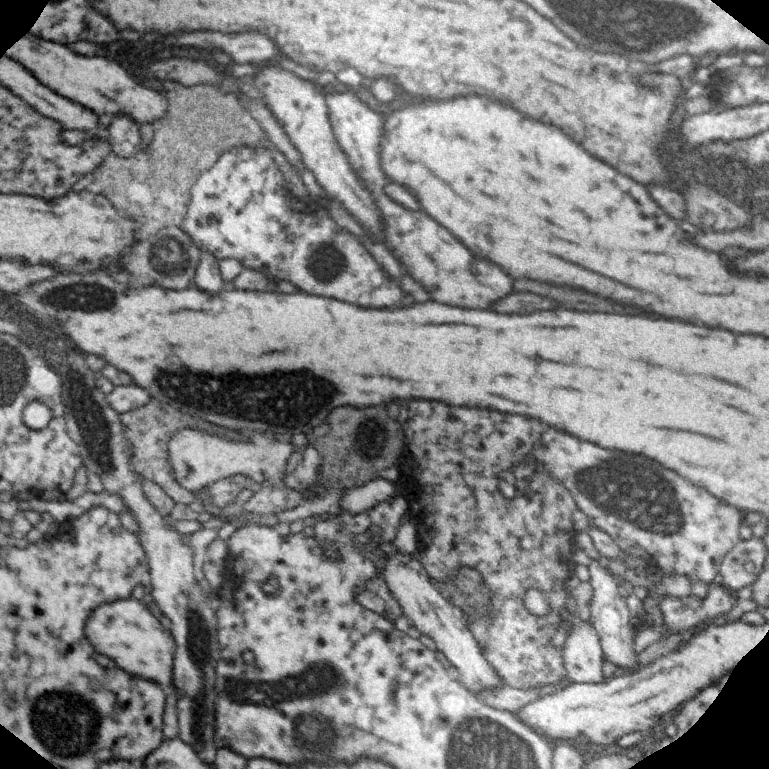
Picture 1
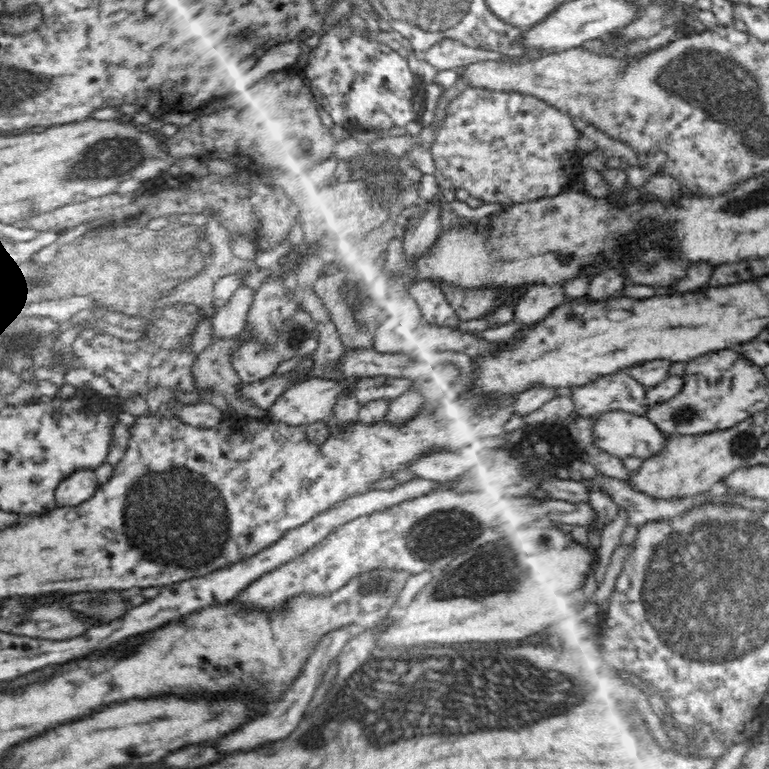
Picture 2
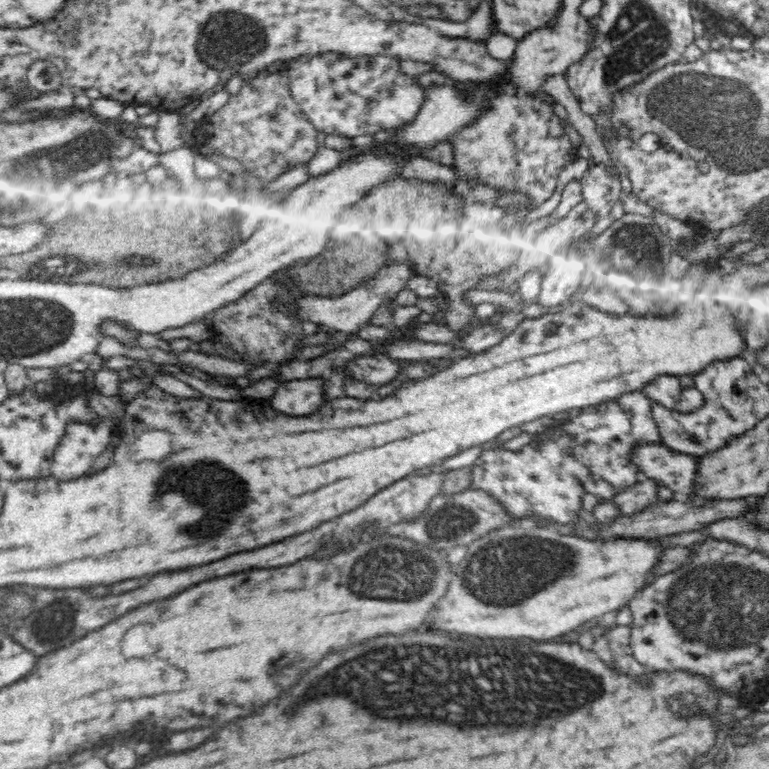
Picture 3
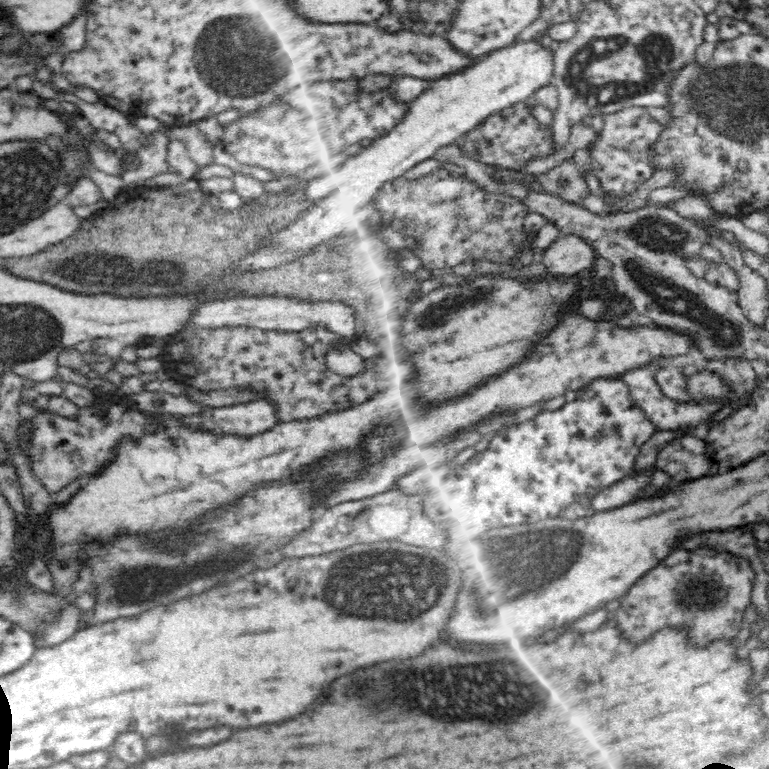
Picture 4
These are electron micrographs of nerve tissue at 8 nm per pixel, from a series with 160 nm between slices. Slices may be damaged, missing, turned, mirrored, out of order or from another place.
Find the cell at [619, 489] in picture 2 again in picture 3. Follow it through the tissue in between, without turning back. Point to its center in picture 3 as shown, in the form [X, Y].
[740, 530]

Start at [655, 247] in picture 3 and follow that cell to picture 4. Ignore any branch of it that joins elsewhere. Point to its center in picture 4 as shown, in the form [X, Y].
[648, 248]

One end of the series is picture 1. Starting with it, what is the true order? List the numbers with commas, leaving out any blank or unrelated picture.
1, 4, 3, 2

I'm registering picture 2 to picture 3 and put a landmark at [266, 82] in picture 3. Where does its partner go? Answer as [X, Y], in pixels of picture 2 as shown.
[280, 78]

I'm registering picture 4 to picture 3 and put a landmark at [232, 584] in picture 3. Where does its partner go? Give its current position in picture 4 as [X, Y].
[218, 591]

